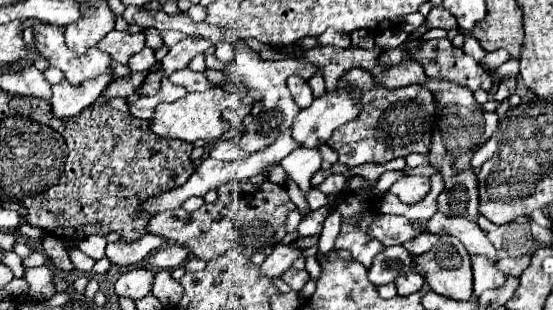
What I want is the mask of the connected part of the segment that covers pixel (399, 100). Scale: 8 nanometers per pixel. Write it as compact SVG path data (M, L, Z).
M351 69L339 79L339 85L361 89L363 97L363 111L351 123L335 129L331 139L327 141L339 153L339 163L347 165L349 169L363 165L363 163L381 163L385 165L391 159L407 157L409 153L429 153L431 145L431 129L433 129L433 115L435 115L435 101L433 95L421 85L409 85L401 89L385 89L377 85L369 71L365 69Z

